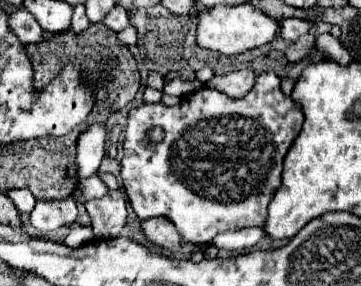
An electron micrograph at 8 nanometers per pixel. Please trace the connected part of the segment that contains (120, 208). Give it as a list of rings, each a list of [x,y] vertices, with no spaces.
[[[120,190],[108,192],[102,200],[90,200],[84,206],[90,214],[94,236],[98,238],[118,236],[126,224],[126,200]]]

